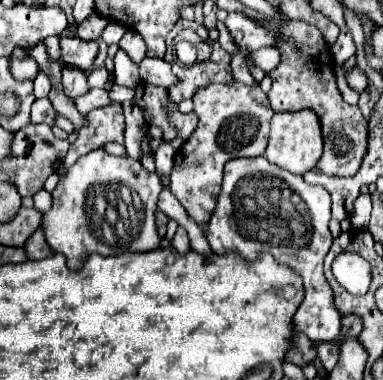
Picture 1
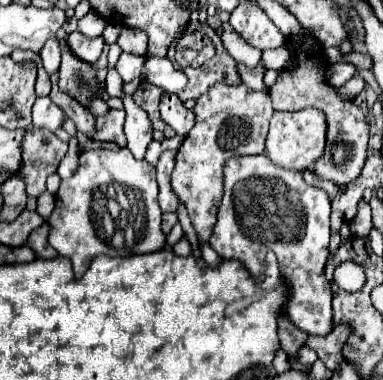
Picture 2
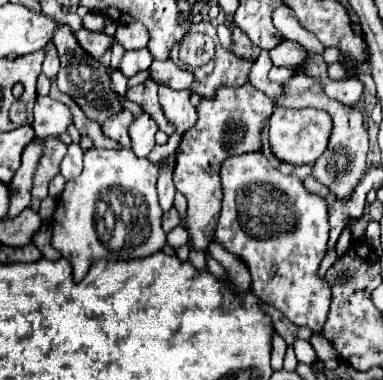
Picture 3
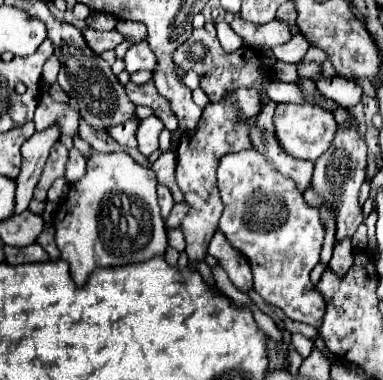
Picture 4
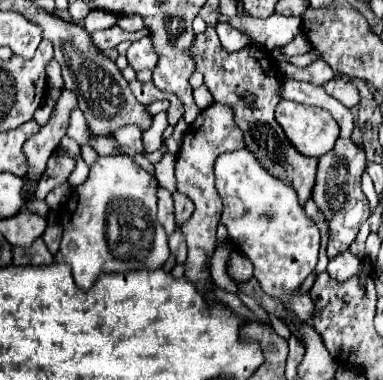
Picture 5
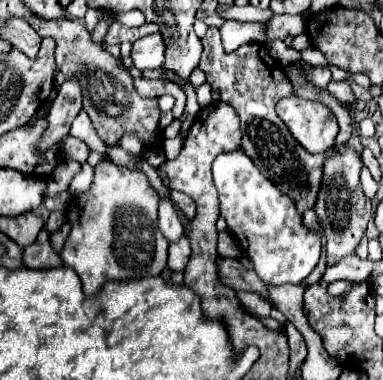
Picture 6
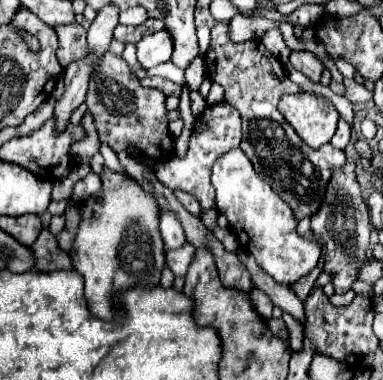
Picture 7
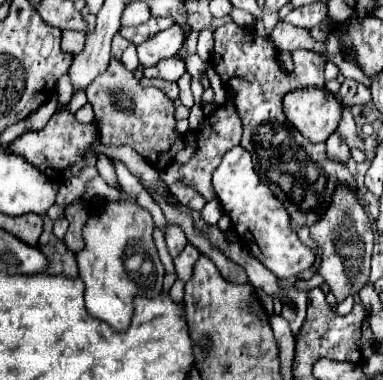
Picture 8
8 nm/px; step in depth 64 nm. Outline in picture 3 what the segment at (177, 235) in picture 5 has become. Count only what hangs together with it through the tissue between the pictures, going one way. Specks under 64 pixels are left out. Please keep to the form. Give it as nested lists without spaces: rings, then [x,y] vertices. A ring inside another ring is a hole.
[[[176,226],[172,232],[168,232],[168,244],[170,244],[172,248],[180,248],[180,246],[188,244],[188,234],[186,234],[186,230],[184,230],[182,226]]]

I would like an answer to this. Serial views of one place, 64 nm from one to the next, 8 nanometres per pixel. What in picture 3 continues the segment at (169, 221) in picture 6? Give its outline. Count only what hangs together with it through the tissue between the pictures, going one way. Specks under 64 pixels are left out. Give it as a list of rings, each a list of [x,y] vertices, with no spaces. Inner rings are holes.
[[[162,170],[158,178],[158,200],[164,212],[172,208],[174,202],[174,184],[172,184],[172,170]]]

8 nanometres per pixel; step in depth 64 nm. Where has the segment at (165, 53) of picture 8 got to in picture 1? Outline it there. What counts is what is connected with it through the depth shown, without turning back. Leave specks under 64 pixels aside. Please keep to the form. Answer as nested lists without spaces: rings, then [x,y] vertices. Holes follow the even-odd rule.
[[[122,49],[118,50],[118,60],[114,60],[114,76],[120,86],[136,86],[140,82],[138,64],[132,64],[130,56]]]

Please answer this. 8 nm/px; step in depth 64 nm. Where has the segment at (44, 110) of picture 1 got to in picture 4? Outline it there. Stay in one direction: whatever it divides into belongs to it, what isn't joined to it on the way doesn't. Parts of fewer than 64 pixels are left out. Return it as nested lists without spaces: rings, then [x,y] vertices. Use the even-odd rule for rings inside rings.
[[[42,94],[34,113],[36,130],[40,132],[48,128],[52,126],[52,122],[60,124],[62,134],[68,134],[74,138],[80,126],[80,112],[70,104],[56,102],[48,94]]]

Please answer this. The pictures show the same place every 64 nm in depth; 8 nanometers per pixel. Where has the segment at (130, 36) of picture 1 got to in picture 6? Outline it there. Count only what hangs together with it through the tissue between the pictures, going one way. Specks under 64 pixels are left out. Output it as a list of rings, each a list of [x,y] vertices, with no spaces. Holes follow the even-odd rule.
[[[130,10],[130,12],[122,12],[116,16],[116,20],[128,28],[136,28],[136,26],[142,26],[146,20],[144,20],[144,14],[138,12],[138,10]]]

